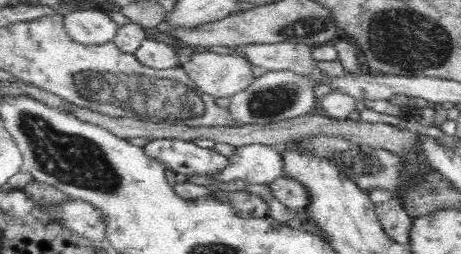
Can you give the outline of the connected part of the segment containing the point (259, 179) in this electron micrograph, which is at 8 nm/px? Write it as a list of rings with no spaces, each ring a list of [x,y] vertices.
[[[247,145],[236,147],[235,154],[228,158],[228,165],[225,165],[217,174],[217,180],[229,182],[231,180],[243,180],[247,184],[271,184],[273,180],[281,177],[282,156],[280,149],[274,146]]]

